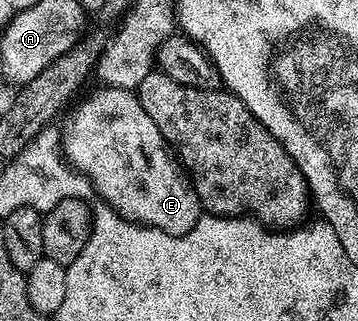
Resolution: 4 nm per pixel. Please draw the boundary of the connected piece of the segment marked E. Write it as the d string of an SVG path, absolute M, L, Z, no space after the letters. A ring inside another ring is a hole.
M107 86L97 87L97 92L92 92L72 113L69 111L68 125L63 125L62 128L62 151L64 159L72 165L76 171L81 172L84 176L88 177L88 181L92 183L95 195L99 197L103 203L109 204L112 208L116 209L118 214L122 214L128 220L133 220L135 224L145 224L151 228L162 230L171 236L181 236L189 232L195 225L197 220L202 215L200 207L200 199L198 194L192 188L192 181L187 172L184 171L183 164L180 163L175 152L168 145L168 140L162 134L162 130L158 130L158 126L154 126L154 118L150 118L150 114L146 114L146 110L142 110L142 102L139 95L135 91L126 88L110 88Z

